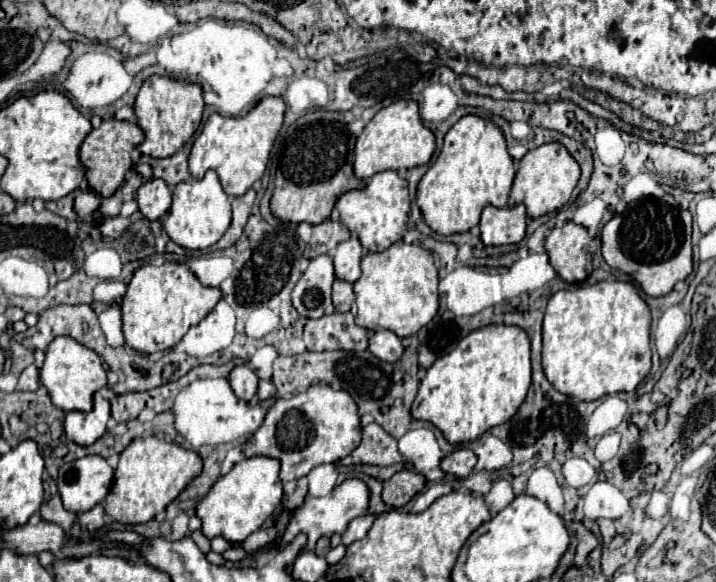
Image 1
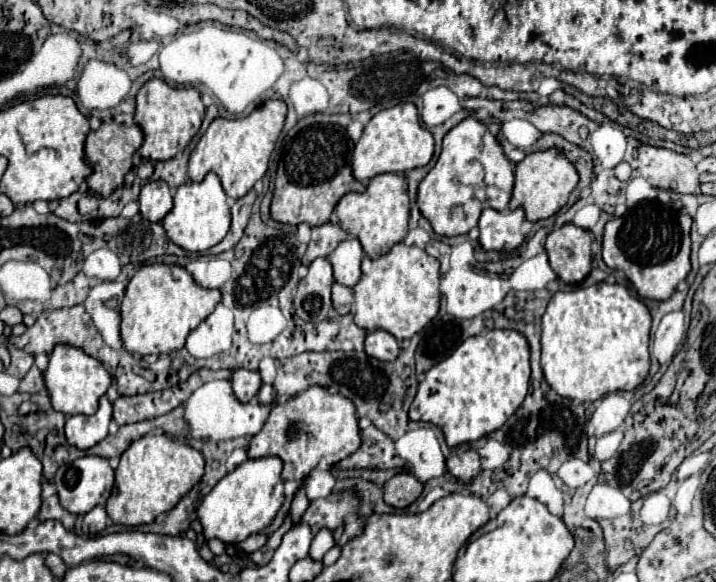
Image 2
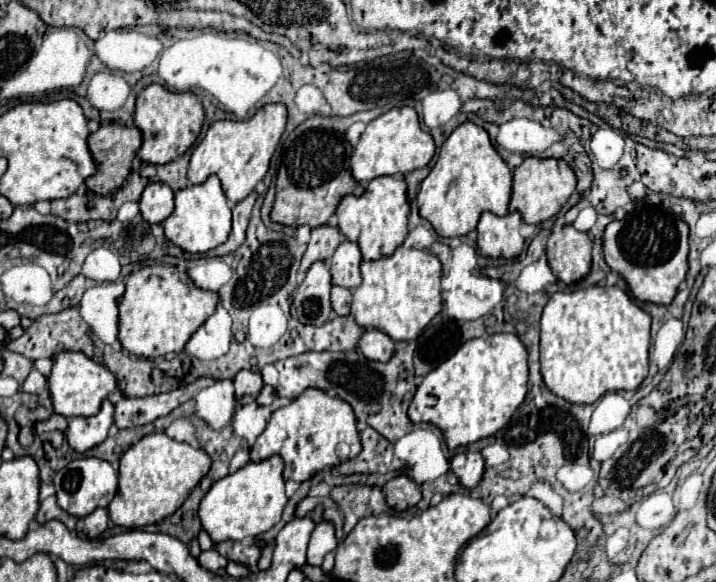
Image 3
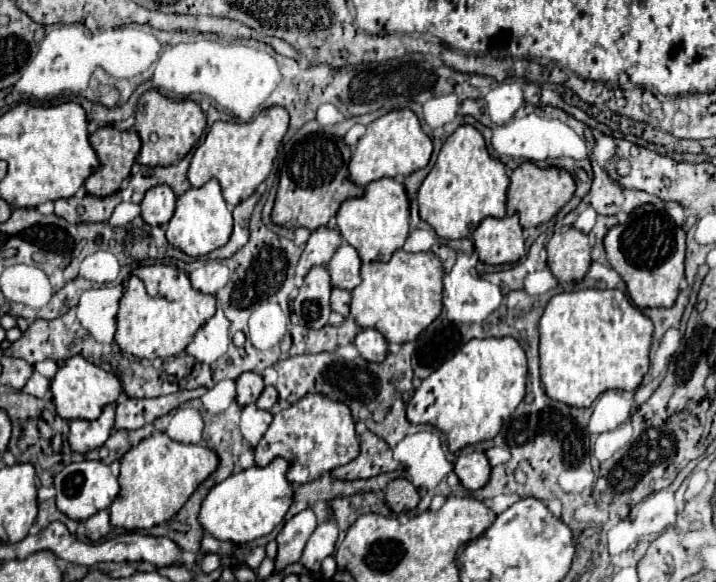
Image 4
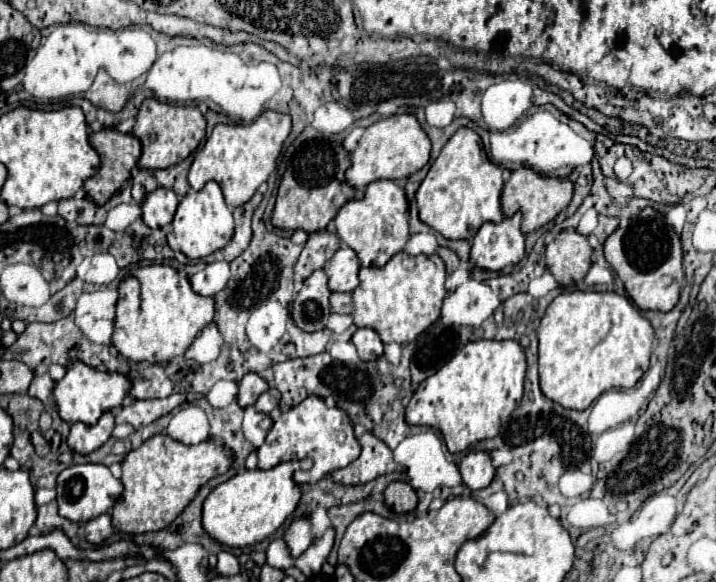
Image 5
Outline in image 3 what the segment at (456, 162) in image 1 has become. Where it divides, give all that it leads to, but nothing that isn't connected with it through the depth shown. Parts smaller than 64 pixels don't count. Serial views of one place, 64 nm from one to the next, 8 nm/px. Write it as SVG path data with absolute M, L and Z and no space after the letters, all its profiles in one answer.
M474 122L460 124L442 144L438 162L420 184L418 208L438 236L466 236L476 228L484 210L498 216L508 214L508 202L512 194L512 170L502 160L488 132Z

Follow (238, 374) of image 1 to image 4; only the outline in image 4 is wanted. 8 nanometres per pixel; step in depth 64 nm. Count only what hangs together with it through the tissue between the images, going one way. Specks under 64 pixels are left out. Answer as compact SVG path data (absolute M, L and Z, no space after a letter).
M244 372L236 380L236 402L240 406L254 404L258 400L258 396L260 396L262 390L264 390L262 376L260 374L254 374L254 372Z

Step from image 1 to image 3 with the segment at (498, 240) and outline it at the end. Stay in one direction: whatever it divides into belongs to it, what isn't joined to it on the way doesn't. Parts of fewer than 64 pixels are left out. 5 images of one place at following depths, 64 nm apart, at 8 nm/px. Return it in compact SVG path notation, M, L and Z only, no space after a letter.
M482 212L478 222L480 252L492 258L518 256L524 248L524 238L520 236L520 224L522 224L520 212L510 212L506 216Z

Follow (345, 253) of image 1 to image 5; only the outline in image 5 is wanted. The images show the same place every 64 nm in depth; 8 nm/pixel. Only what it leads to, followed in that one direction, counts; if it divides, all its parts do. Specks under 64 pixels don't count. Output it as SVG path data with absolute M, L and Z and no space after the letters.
M346 244L330 258L328 264L324 264L324 272L328 274L328 286L332 292L352 292L360 284L358 270L358 256Z

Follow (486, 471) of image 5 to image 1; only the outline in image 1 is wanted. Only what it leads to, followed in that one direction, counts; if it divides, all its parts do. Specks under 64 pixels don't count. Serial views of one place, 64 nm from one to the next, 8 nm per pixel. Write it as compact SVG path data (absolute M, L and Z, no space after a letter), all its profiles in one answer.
M470 448L454 450L452 454L444 456L442 464L440 464L440 468L446 474L452 474L456 478L466 478L472 472L474 466L476 466L476 456L474 456L474 452Z

